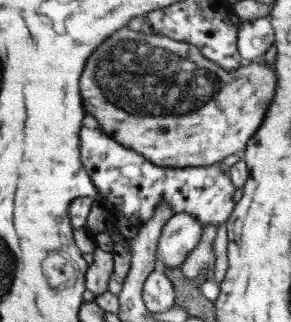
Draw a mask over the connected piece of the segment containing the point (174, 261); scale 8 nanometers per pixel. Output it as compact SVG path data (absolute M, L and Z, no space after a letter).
M179 212L171 217L163 227L157 249L160 270L182 266L187 254L199 243L203 230L193 214Z

